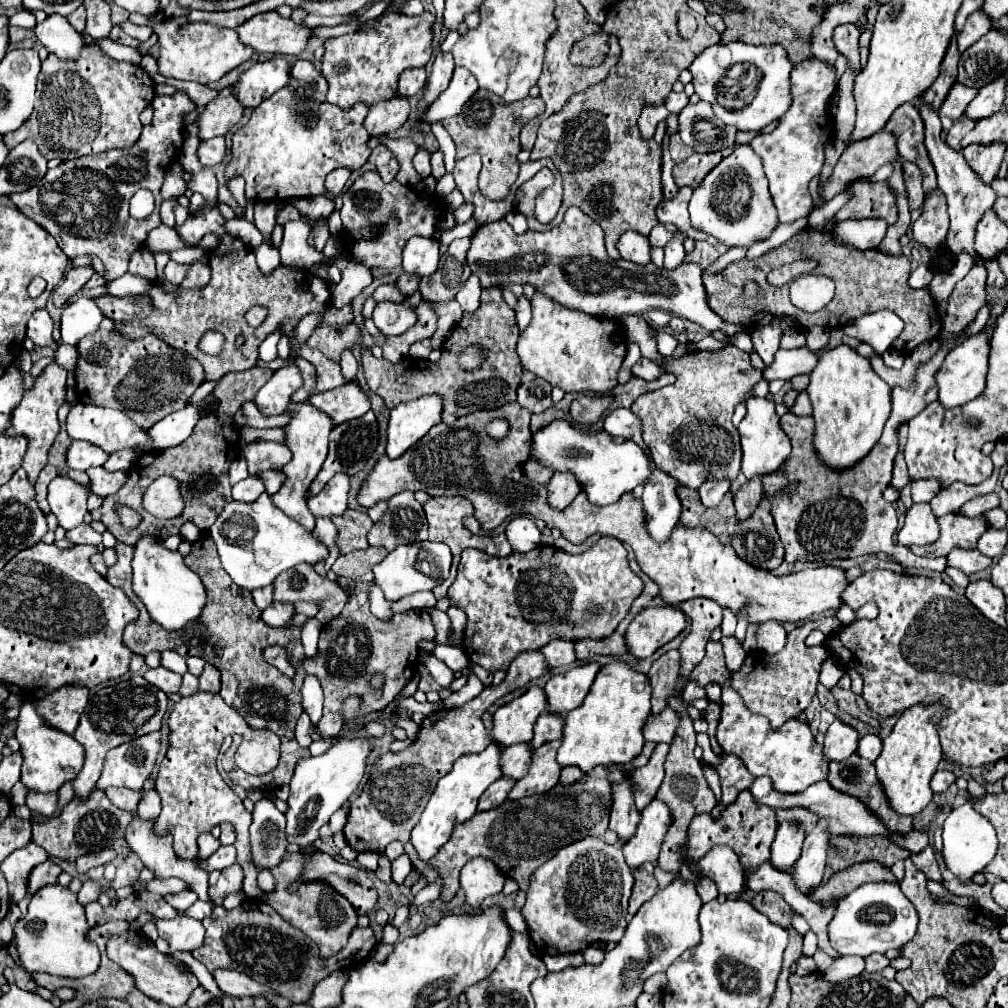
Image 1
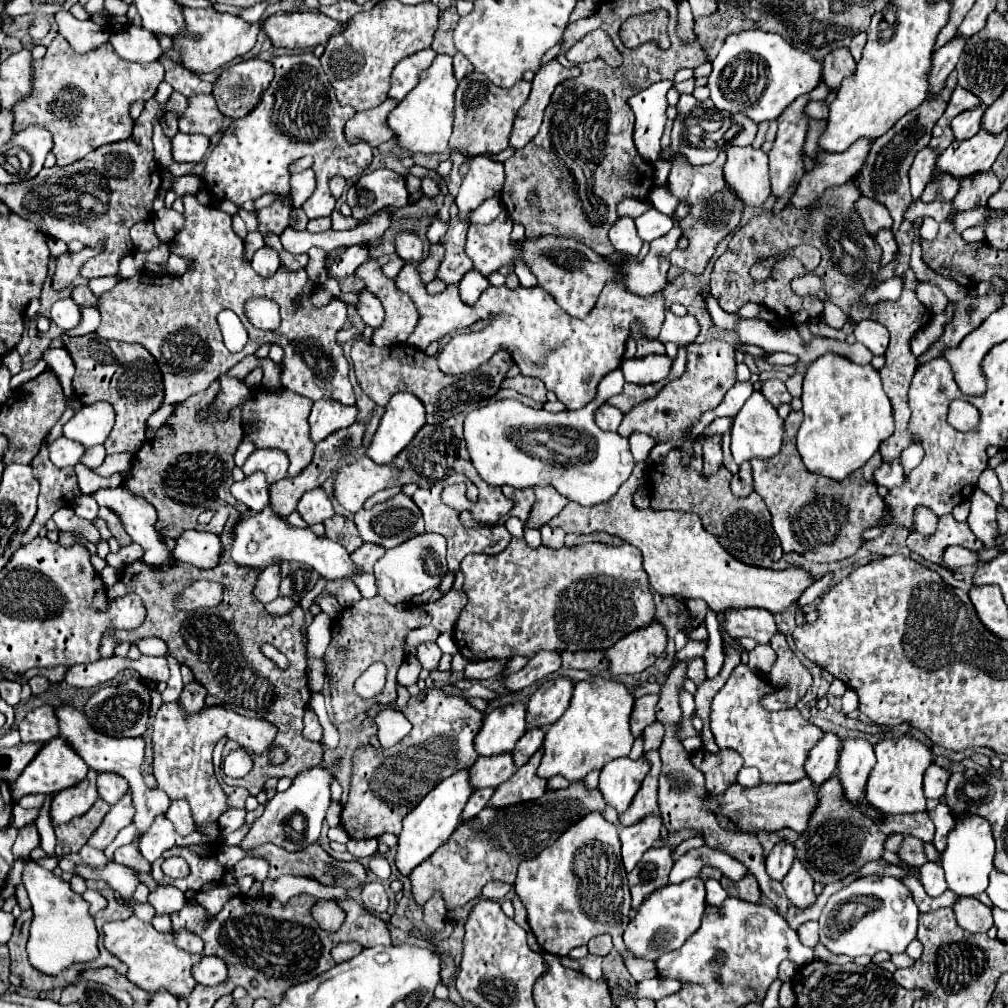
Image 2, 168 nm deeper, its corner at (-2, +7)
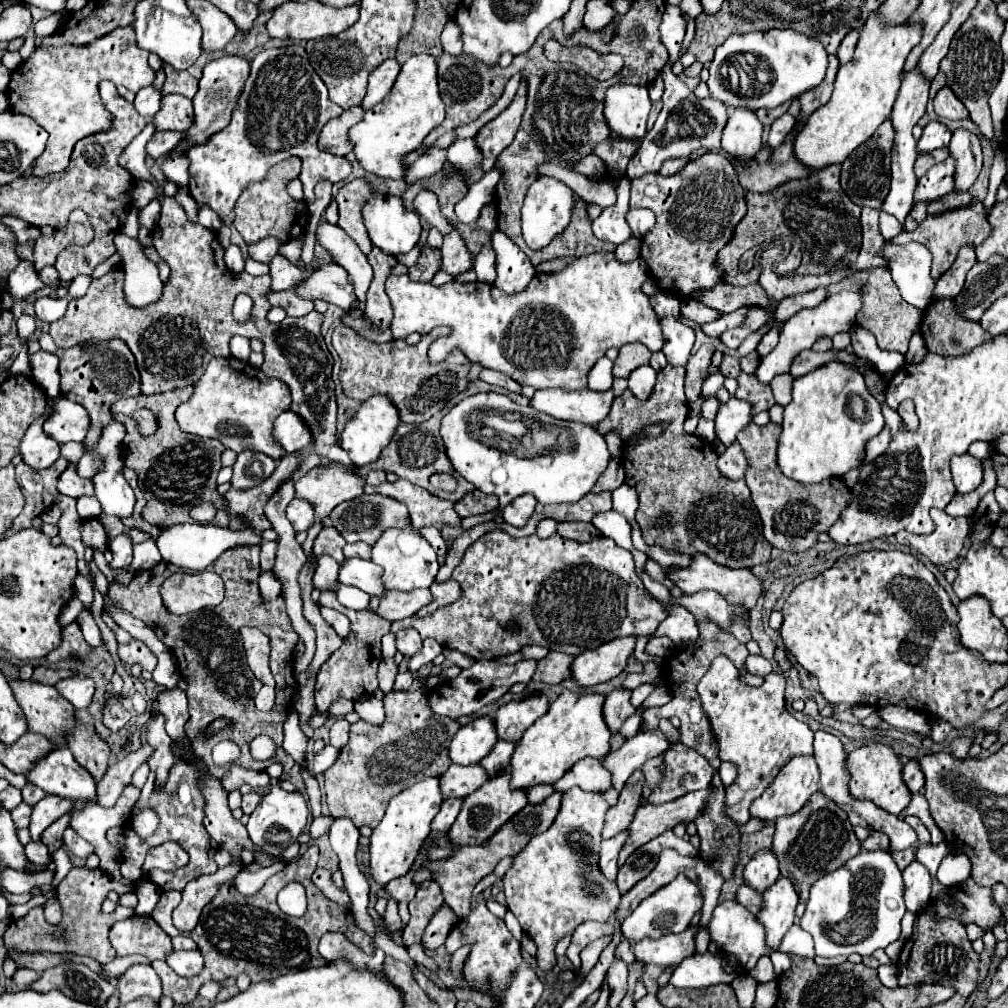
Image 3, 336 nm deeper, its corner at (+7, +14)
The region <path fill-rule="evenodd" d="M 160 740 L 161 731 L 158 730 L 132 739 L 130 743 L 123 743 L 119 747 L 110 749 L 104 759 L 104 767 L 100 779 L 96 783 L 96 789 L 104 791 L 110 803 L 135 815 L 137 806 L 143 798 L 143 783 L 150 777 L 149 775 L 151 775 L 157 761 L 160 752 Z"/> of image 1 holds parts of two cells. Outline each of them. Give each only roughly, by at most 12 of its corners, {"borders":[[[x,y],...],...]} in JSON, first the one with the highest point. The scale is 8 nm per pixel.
{"borders":[[[161,731],[110,749],[96,789],[142,791]],[[109,787],[104,793],[119,809],[137,812],[142,791]]]}

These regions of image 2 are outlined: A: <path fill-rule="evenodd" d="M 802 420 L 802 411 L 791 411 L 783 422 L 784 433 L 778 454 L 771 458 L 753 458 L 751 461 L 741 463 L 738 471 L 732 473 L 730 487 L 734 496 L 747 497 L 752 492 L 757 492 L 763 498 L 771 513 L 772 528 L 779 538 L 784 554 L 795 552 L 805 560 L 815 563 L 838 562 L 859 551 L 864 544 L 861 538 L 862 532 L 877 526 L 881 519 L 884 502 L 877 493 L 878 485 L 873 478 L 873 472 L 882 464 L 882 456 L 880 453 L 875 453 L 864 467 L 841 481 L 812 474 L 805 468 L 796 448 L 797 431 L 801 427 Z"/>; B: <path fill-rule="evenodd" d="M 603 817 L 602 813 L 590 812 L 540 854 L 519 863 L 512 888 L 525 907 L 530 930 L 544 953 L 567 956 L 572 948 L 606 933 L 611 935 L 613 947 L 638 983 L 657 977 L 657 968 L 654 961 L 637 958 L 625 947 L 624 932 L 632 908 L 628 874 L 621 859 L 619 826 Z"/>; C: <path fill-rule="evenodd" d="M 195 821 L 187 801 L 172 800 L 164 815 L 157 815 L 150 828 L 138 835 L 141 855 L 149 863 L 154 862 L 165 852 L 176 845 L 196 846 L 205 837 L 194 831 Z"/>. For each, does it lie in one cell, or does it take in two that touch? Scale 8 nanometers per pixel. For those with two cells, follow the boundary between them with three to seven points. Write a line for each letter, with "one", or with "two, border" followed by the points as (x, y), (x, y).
A: two, border (750, 461), (751, 476), (754, 491)
B: one
C: two, border (164, 814), (179, 833), (184, 835), (194, 832)

